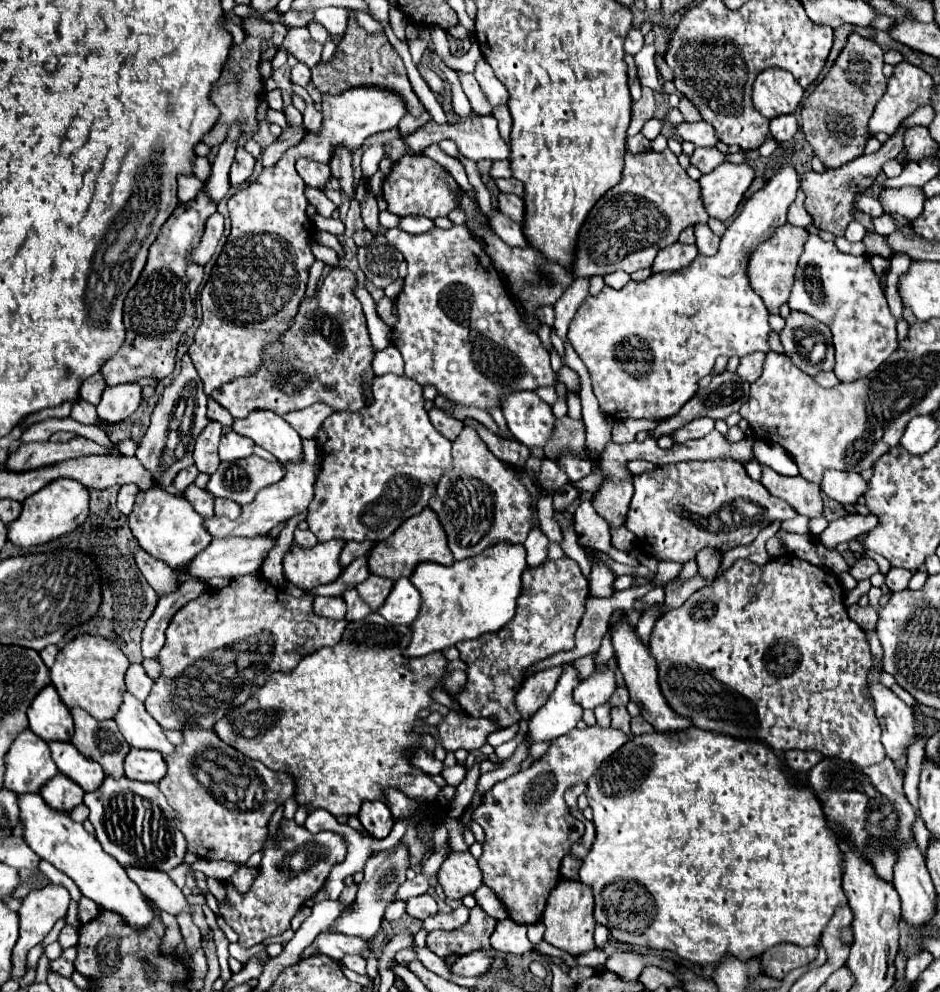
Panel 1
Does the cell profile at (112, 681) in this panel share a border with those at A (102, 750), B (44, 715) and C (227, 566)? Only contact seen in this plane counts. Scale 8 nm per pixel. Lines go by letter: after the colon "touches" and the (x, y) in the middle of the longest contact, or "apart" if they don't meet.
A: touches (90, 714)
B: touches (60, 697)
C: apart

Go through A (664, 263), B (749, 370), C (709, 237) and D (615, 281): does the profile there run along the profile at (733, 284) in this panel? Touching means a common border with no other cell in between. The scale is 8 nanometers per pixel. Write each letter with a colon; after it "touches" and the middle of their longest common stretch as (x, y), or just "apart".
A: touches (678, 270)
B: touches (753, 352)
C: touches (715, 252)
D: touches (616, 288)

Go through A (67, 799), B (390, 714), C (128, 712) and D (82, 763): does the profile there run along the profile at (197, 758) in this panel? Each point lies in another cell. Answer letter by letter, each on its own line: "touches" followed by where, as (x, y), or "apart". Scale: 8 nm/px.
A: apart
B: touches (256, 759)
C: touches (171, 752)
D: apart

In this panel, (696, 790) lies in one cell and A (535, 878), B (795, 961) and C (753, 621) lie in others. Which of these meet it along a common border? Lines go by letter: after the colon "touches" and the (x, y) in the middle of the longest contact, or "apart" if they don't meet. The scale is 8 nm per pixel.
A: touches (606, 758)
B: touches (788, 943)
C: touches (737, 738)

